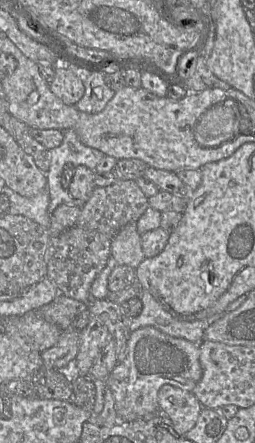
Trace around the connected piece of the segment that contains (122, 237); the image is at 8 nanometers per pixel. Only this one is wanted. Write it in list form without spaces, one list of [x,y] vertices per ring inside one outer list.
[[[136,223],[127,224],[111,238],[111,260],[117,265],[136,269],[144,258]]]

